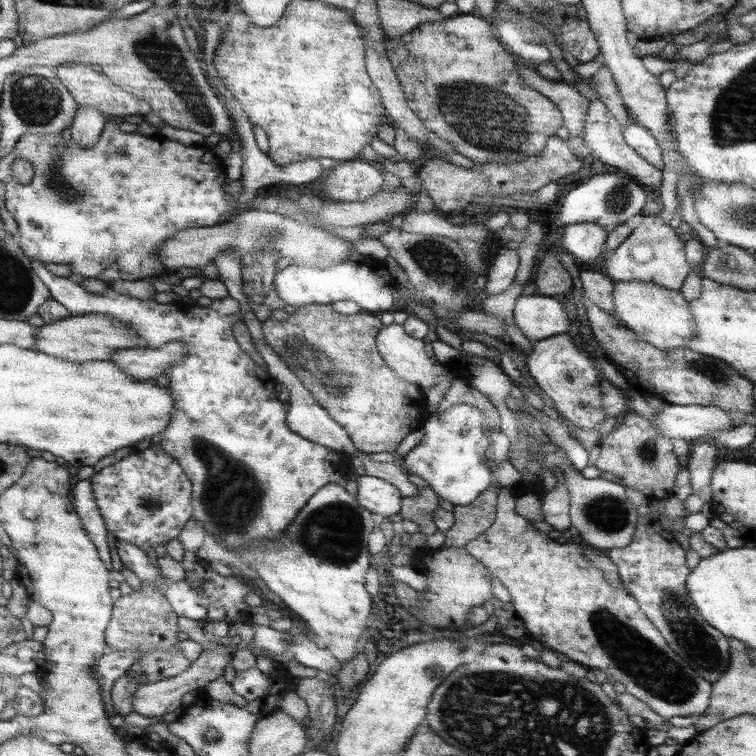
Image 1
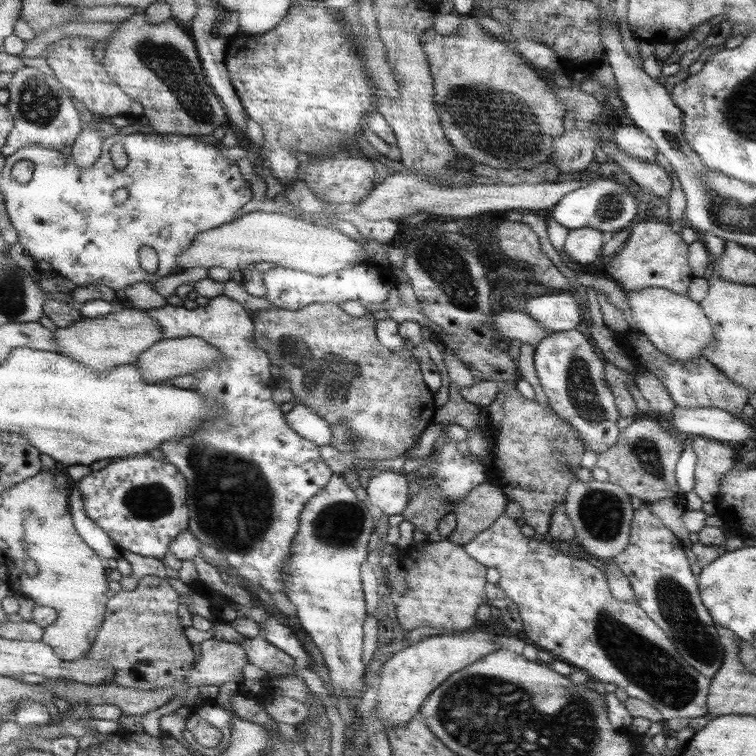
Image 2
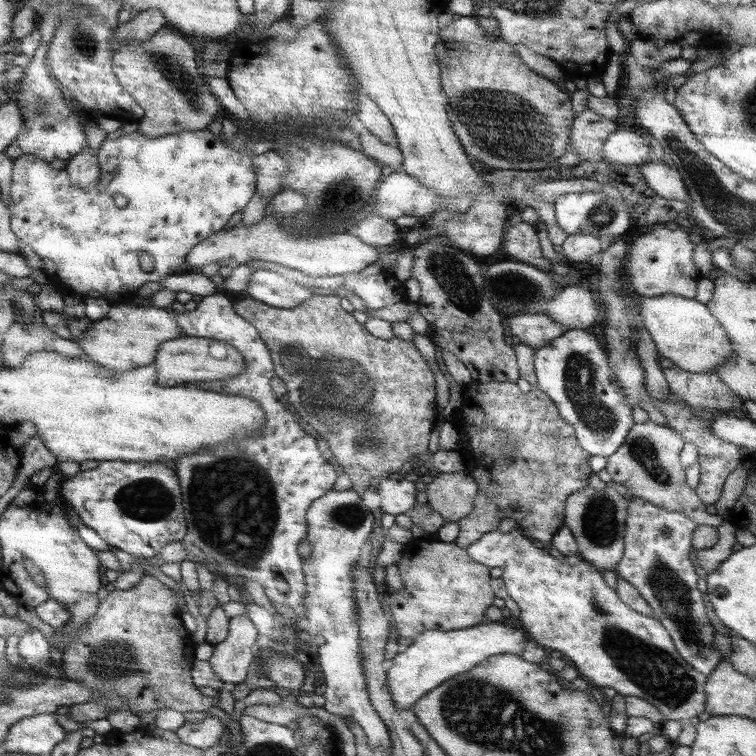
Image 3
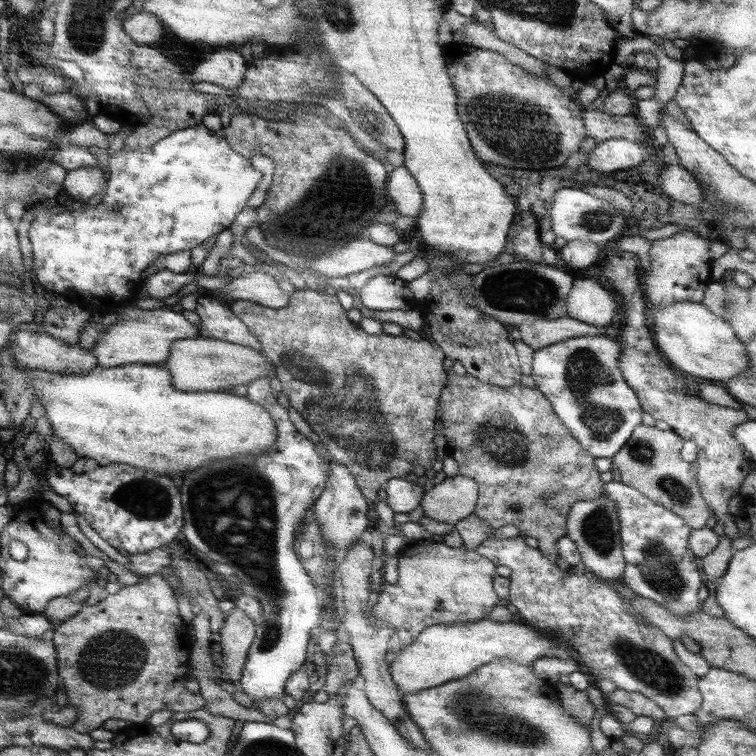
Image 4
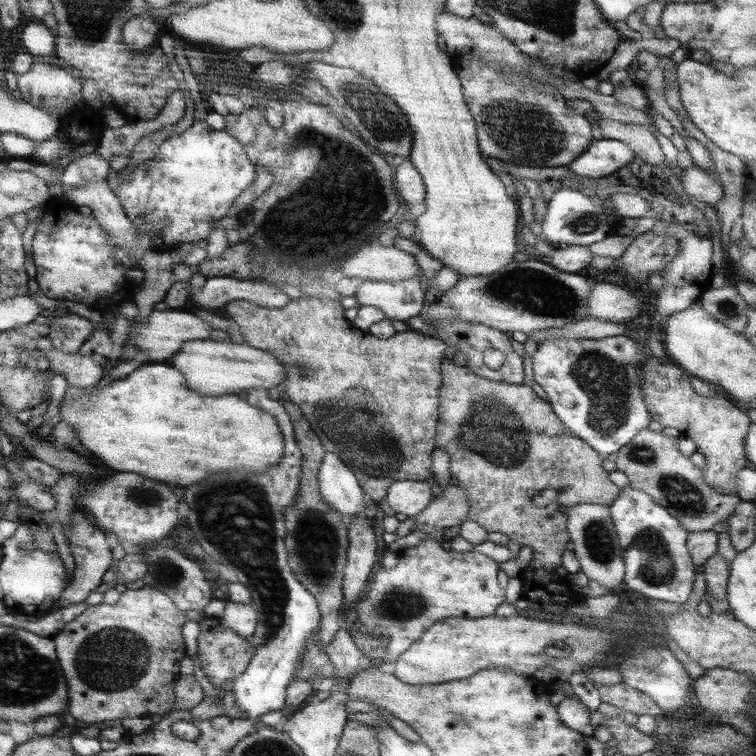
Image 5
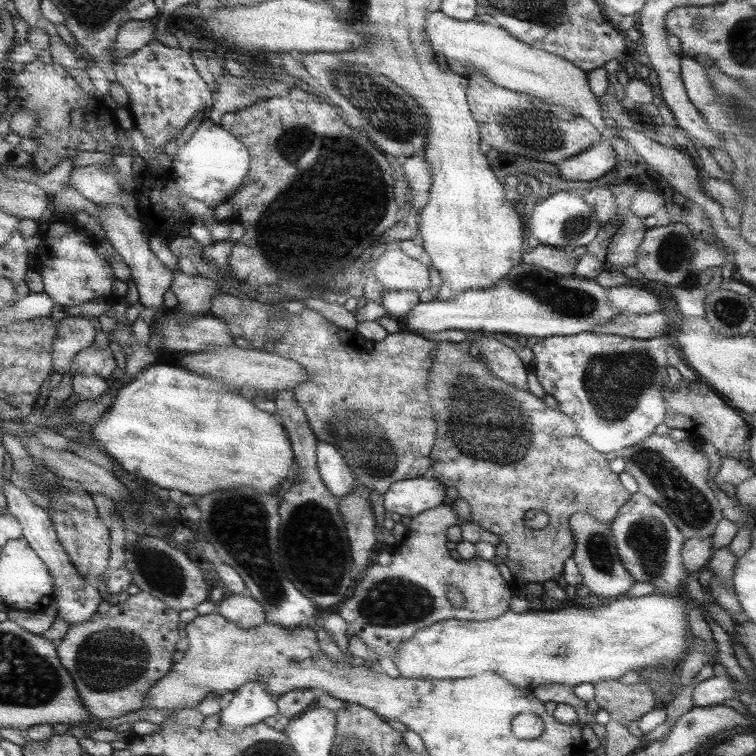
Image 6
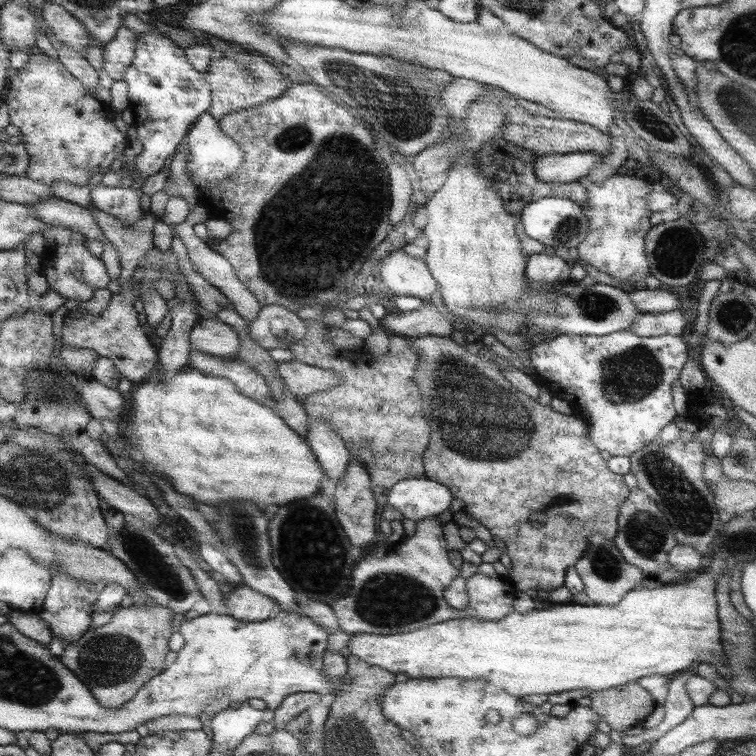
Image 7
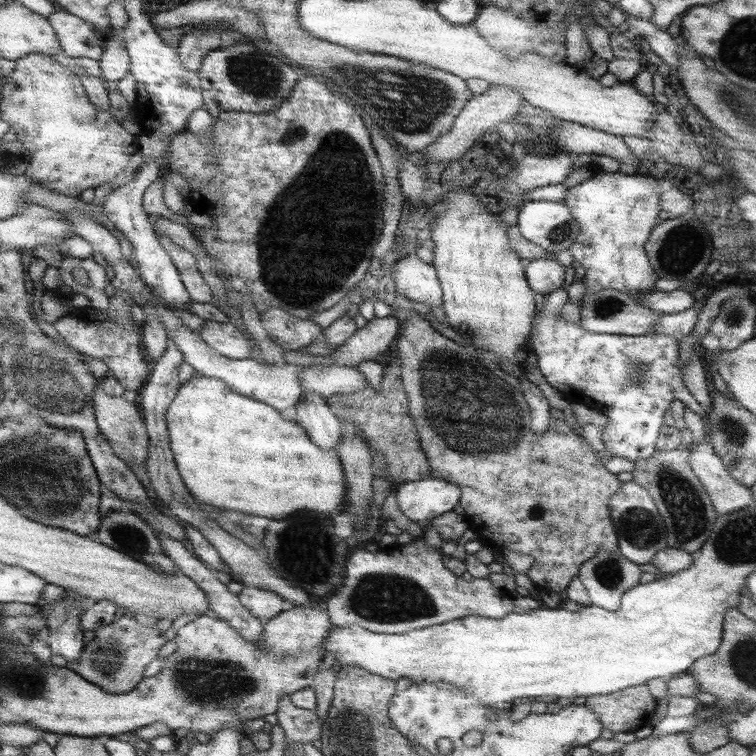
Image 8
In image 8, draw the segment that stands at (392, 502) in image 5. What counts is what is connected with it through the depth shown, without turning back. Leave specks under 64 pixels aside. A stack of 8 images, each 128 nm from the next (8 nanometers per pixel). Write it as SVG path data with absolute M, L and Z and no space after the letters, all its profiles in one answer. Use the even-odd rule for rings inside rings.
M430 477L396 485L395 496L400 511L424 528L438 516L453 511L461 491L454 484Z

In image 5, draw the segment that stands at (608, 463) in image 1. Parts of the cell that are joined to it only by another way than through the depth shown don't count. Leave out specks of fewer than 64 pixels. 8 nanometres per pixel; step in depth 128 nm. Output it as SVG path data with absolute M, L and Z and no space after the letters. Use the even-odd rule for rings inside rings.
M646 427L615 452L615 468L626 475L632 489L648 494L665 506L689 533L710 531L714 525L734 514L741 499L736 495L717 494L707 486L700 468L679 452L678 442L676 437Z

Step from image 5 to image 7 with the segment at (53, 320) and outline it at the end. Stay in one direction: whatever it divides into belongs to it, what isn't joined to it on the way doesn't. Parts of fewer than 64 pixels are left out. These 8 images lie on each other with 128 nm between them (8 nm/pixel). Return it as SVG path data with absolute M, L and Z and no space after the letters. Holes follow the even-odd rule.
M90 207L90 212L104 232L105 238L112 242L121 264L121 290L112 294L108 306L100 314L88 314L84 310L72 309L63 319L62 337L58 342L58 347L63 344L76 346L76 348L91 348L95 350L100 357L106 357L114 363L119 375L126 377L134 384L141 384L158 368L157 344L150 340L149 334L144 332L138 320L134 302L140 299L140 284L132 284L132 276L137 269L140 260L152 248L153 228L158 217L148 210L142 215L142 219L136 221L136 225L126 227L120 223L114 215L105 213L96 207Z

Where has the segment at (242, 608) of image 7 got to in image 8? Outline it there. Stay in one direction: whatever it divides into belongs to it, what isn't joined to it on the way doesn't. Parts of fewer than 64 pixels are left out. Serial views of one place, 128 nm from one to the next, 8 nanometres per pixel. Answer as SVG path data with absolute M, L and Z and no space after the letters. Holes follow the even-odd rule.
M244 587L237 598L264 625L277 614L293 607L292 602L257 587Z

